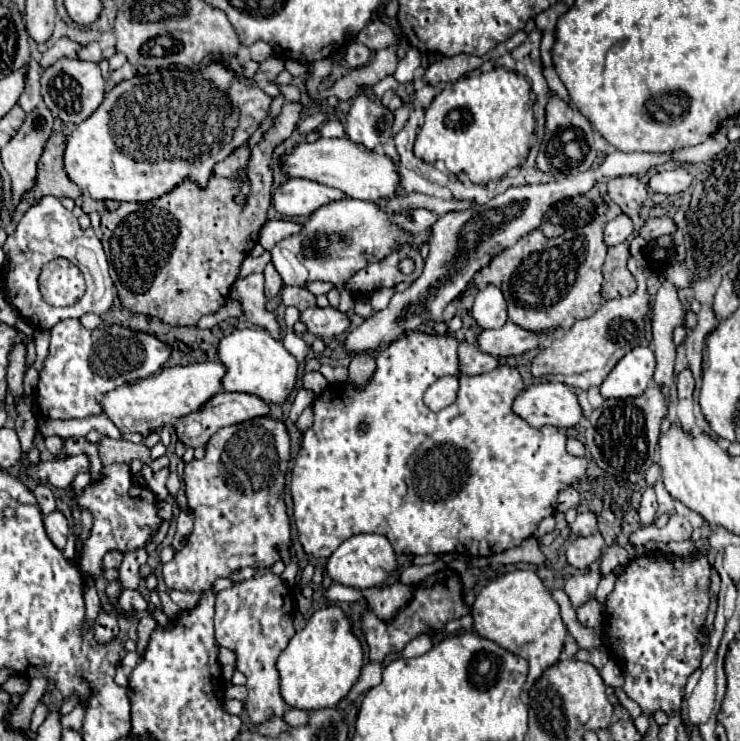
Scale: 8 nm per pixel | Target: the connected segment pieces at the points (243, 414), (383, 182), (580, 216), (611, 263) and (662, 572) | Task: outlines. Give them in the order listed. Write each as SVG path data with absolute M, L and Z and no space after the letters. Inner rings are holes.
M221 390L221 394L213 396L207 404L205 410L199 410L197 414L187 414L185 418L181 418L181 422L175 424L177 436L179 440L189 446L189 448L197 448L203 446L217 430L225 428L225 426L233 426L233 424L241 424L259 416L271 416L271 410L265 402L261 402L261 398L251 396L251 394L233 394L233 392L225 392ZM197 428L197 430L195 430Z
M321 138L317 142L303 142L283 158L283 168L293 178L307 178L325 186L339 188L341 192L357 200L379 202L385 198L399 198L397 188L401 186L401 174L397 172L393 160L349 138L337 138L337 140Z
M589 194L583 196L573 196L573 198L565 198L559 200L557 204L553 204L549 208L549 212L545 214L543 222L541 222L541 232L547 238L557 238L561 236L565 230L573 230L577 226L585 226L595 218L595 204L593 198Z
M625 243L607 249L607 255L603 264L603 298L611 300L617 296L629 296L637 289L637 283L633 274L627 268L630 252Z
M695 548L695 552L691 556L671 556L671 554L643 554L643 556L637 556L633 558L617 576L617 582L615 582L615 590L607 596L607 602L605 602L605 612L607 612L607 646L613 654L613 658L621 664L623 668L623 674L625 674L625 684L623 684L623 692L641 706L641 712L645 716L653 716L657 710L665 712L667 716L671 714L677 714L681 710L681 702L683 702L683 694L685 694L685 684L687 684L687 678L701 666L701 658L703 658L703 646L699 644L699 636L703 632L703 626L705 626L705 618L707 618L707 610L709 610L709 584L711 584L711 566L709 566L709 560L707 560L707 552L703 548Z

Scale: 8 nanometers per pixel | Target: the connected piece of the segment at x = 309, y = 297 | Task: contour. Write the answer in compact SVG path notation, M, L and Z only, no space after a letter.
M285 286L281 290L281 298L285 302L285 306L295 306L297 310L307 310L307 308L315 308L315 296L307 290L307 288L289 288Z

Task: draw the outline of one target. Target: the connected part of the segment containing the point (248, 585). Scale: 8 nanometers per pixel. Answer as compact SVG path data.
M257 568L251 580L233 584L231 588L217 592L215 598L215 640L217 646L229 648L237 654L237 670L247 678L245 686L249 698L245 706L251 720L259 724L267 718L283 716L287 704L279 690L281 678L277 672L277 658L295 634L291 590L279 574L273 574L269 568Z

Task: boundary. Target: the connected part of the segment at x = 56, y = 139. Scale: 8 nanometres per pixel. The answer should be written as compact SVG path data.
M53 132L39 160L37 184L29 194L25 194L25 200L41 200L45 196L75 200L83 194L81 188L69 180L63 168L63 152L65 152L65 134Z

